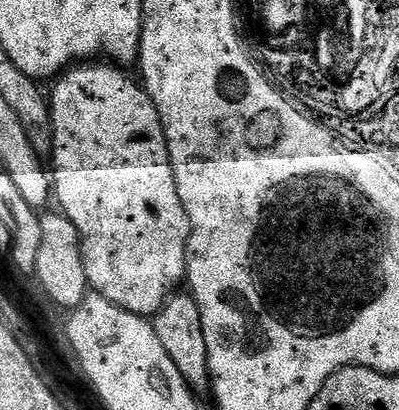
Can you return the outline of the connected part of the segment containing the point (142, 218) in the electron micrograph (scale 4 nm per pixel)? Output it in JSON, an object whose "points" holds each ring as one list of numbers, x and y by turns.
{"points":[[81,61,69,67,52,84,52,86,54,85,53,95,51,91,51,98,49,99,49,112,53,126,51,178,55,192,55,203,61,206,58,208,73,222,81,238,81,256,90,288,96,294,102,295,107,301,111,301,131,313,152,317,156,315,158,309,165,304,170,295,180,288,177,286,183,283,186,278,185,254,189,244,189,214,183,209,183,201,179,201,179,193,175,185,175,173,169,160,169,142,165,139,165,130,161,124,159,113,144,86,136,78,133,80,125,71,128,70,109,61]]}

